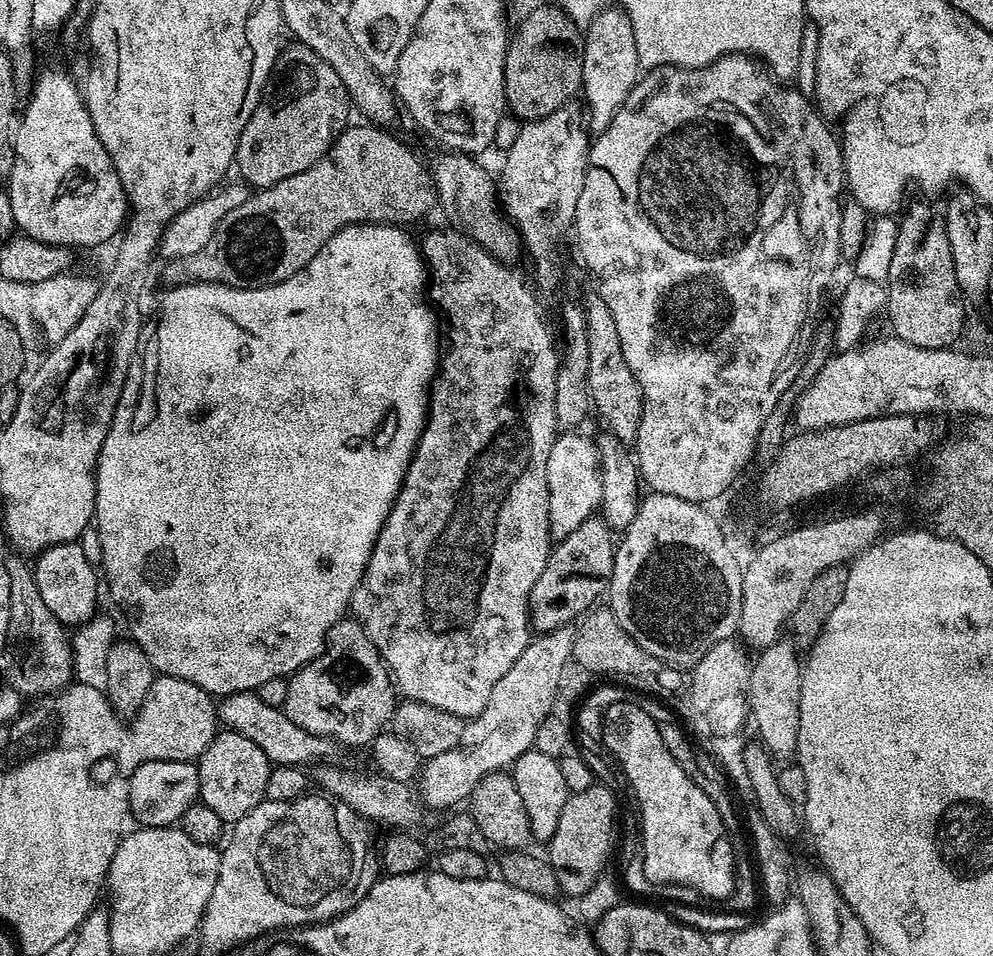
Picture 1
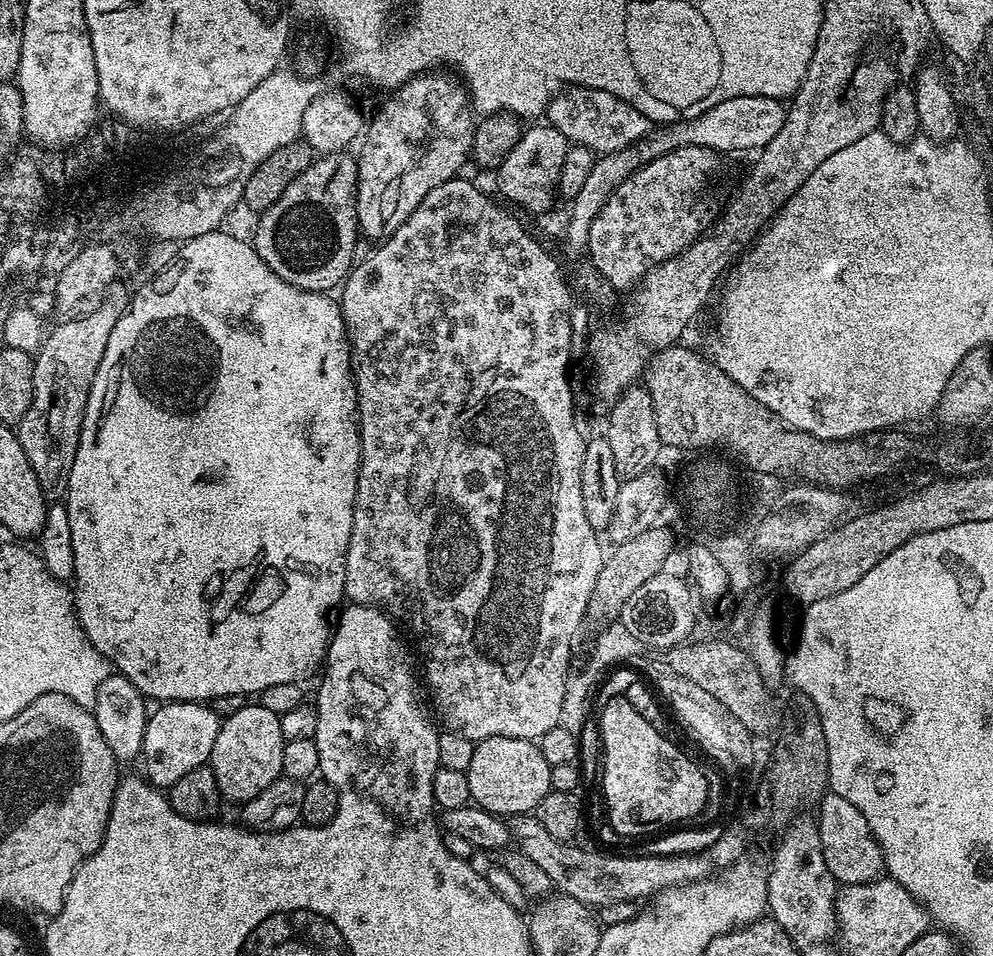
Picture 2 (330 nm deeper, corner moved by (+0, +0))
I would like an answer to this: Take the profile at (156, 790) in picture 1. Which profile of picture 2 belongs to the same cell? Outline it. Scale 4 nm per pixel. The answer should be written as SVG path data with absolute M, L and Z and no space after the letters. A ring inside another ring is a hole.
M164 702L157 708L160 709L149 715L144 727L142 761L148 771L148 783L167 790L178 782L178 778L190 774L190 770L211 761L214 738L218 738L222 718L204 702Z

